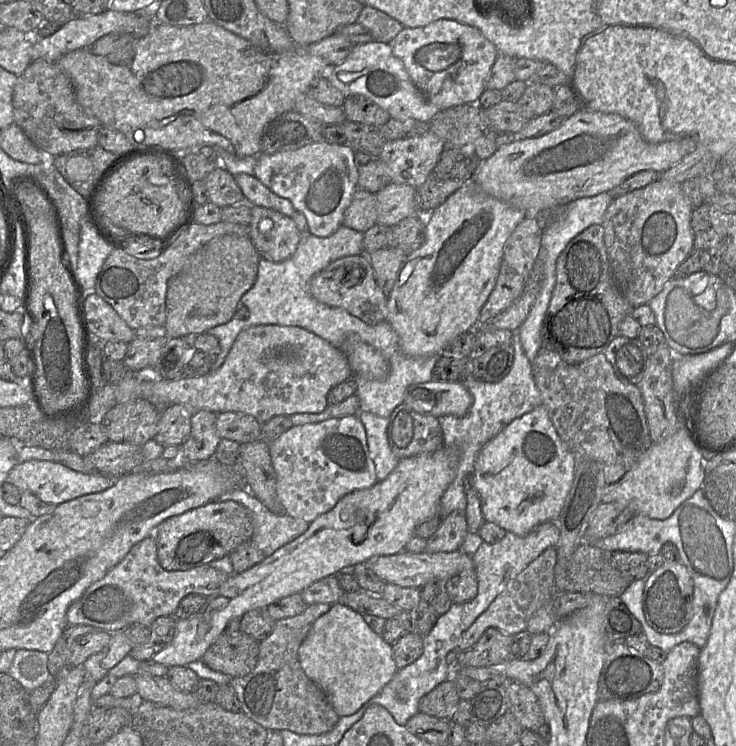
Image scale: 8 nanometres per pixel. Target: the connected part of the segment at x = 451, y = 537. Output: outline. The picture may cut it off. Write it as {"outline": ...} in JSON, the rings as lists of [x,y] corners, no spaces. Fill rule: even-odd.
{"outline":[[[453,511],[443,517],[438,529],[427,539],[424,552],[453,552],[459,550],[468,533],[464,512]]]}

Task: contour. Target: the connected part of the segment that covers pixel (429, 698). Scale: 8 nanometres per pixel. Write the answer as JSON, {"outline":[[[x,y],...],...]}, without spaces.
{"outline":[[[447,679],[421,698],[419,711],[441,720],[451,721],[459,702],[460,697],[454,680]]]}

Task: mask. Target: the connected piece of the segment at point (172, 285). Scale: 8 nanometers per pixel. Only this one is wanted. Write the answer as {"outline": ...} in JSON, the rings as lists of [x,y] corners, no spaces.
{"outline":[[[237,235],[218,236],[191,255],[182,270],[171,278],[166,294],[166,335],[170,338],[190,338],[206,333],[218,325],[230,321],[241,297],[254,285],[260,256],[249,237]]]}

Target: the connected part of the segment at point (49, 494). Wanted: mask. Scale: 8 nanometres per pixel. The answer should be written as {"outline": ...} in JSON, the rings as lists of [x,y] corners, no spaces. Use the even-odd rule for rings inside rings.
{"outline":[[[46,460],[18,462],[9,472],[7,481],[22,492],[28,491],[47,503],[59,505],[80,496],[97,493],[110,488],[114,480],[101,473],[84,474],[74,471],[61,463]]]}

